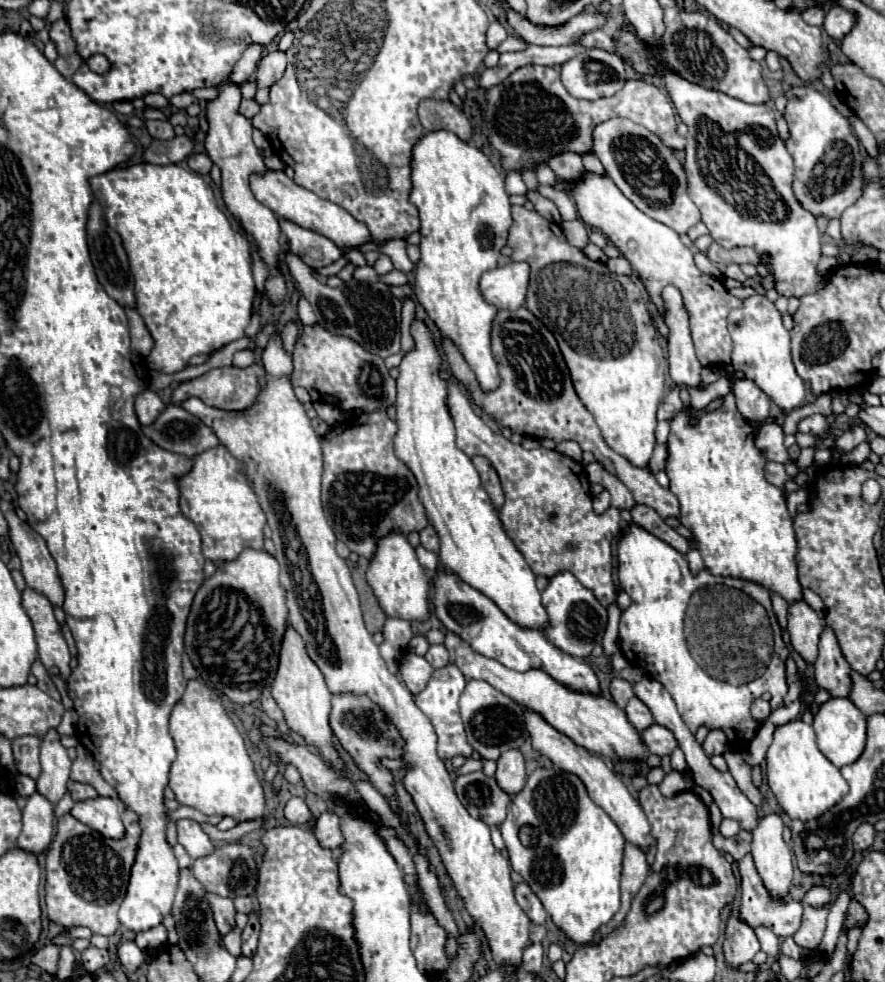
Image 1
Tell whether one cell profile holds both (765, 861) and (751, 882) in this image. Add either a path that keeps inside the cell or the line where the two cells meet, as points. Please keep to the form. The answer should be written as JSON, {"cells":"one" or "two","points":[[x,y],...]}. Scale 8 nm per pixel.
{"cells":"two","points":[[751,853],[756,870],[758,870],[758,874],[760,874],[760,878],[768,887],[768,890],[778,898],[785,898],[789,895]]}

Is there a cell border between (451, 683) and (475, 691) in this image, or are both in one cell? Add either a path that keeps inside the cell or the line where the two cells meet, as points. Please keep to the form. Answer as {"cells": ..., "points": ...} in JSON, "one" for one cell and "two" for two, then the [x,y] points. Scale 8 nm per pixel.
{"cells":"two","points":[[467,681],[465,690],[460,696],[459,711],[468,742],[475,751]]}

